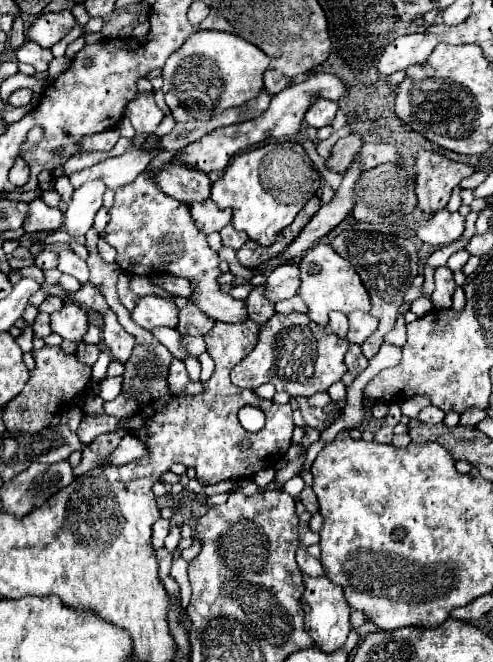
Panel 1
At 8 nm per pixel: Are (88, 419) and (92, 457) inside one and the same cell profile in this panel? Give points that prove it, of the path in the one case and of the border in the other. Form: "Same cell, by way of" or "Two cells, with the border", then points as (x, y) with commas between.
Two cells, with the border (84, 447), (87, 447), (90, 444), (92, 444), (100, 435), (117, 431), (119, 421)

